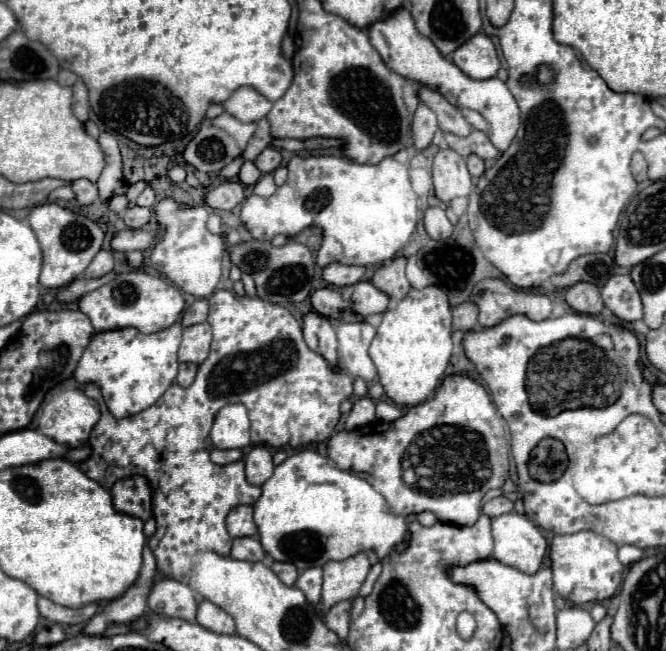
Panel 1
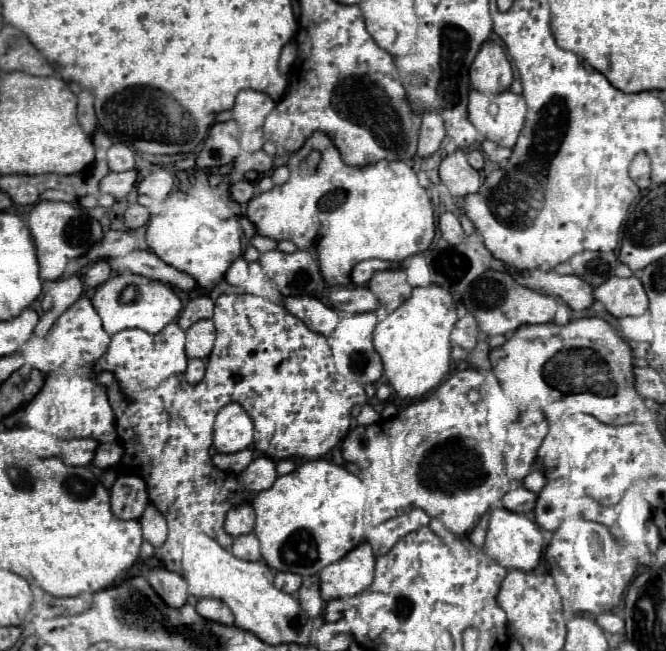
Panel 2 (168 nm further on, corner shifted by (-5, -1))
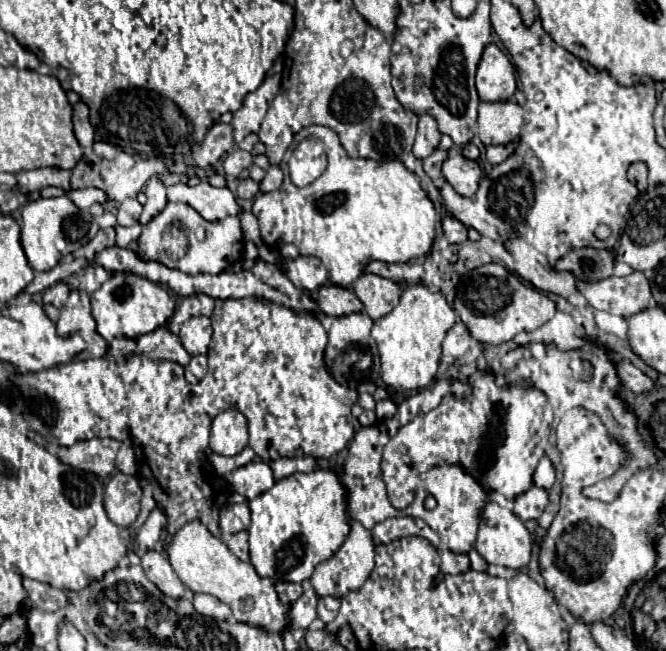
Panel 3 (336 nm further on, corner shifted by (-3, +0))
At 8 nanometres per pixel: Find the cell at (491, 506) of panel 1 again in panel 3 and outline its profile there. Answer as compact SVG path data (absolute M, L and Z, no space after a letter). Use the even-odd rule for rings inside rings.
M532 486L528 492L518 496L514 500L514 514L526 522L526 520L538 520L544 508L548 506L548 490Z

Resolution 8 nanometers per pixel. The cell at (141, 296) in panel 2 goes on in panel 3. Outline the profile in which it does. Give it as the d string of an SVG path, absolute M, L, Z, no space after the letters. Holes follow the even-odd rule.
M118 272L112 274L92 296L92 316L96 320L98 334L110 342L114 338L140 338L160 326L166 326L170 316L174 314L174 302L162 290L158 284L152 284L150 280L130 274L130 272Z

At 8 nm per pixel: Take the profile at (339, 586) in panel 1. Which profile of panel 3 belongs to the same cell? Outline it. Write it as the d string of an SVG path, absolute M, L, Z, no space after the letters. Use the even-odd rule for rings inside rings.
M350 520L350 534L342 542L342 546L336 550L336 554L324 562L320 562L314 568L314 574L310 578L310 584L318 596L344 596L356 588L360 588L366 578L370 576L374 568L374 540L370 530L366 530L360 522Z

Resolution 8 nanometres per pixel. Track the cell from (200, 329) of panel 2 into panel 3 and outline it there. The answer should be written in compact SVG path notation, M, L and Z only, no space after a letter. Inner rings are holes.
M206 316L190 318L188 322L182 324L178 338L180 338L182 346L186 348L186 352L190 356L206 354L208 352L208 344L212 340L212 324L210 324L210 318L206 318Z

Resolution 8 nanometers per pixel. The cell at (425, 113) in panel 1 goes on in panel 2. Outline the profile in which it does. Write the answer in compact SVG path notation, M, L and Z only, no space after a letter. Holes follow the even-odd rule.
M426 111L422 115L422 131L420 131L420 141L418 141L418 155L420 157L432 155L440 147L444 135L446 135L446 131L444 131L442 115L434 113L434 111Z

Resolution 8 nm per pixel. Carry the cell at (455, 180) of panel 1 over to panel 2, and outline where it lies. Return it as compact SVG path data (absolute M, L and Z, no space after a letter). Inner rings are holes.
M456 149L452 155L446 155L442 159L440 181L454 197L466 197L480 189L480 173L470 167L462 149Z

